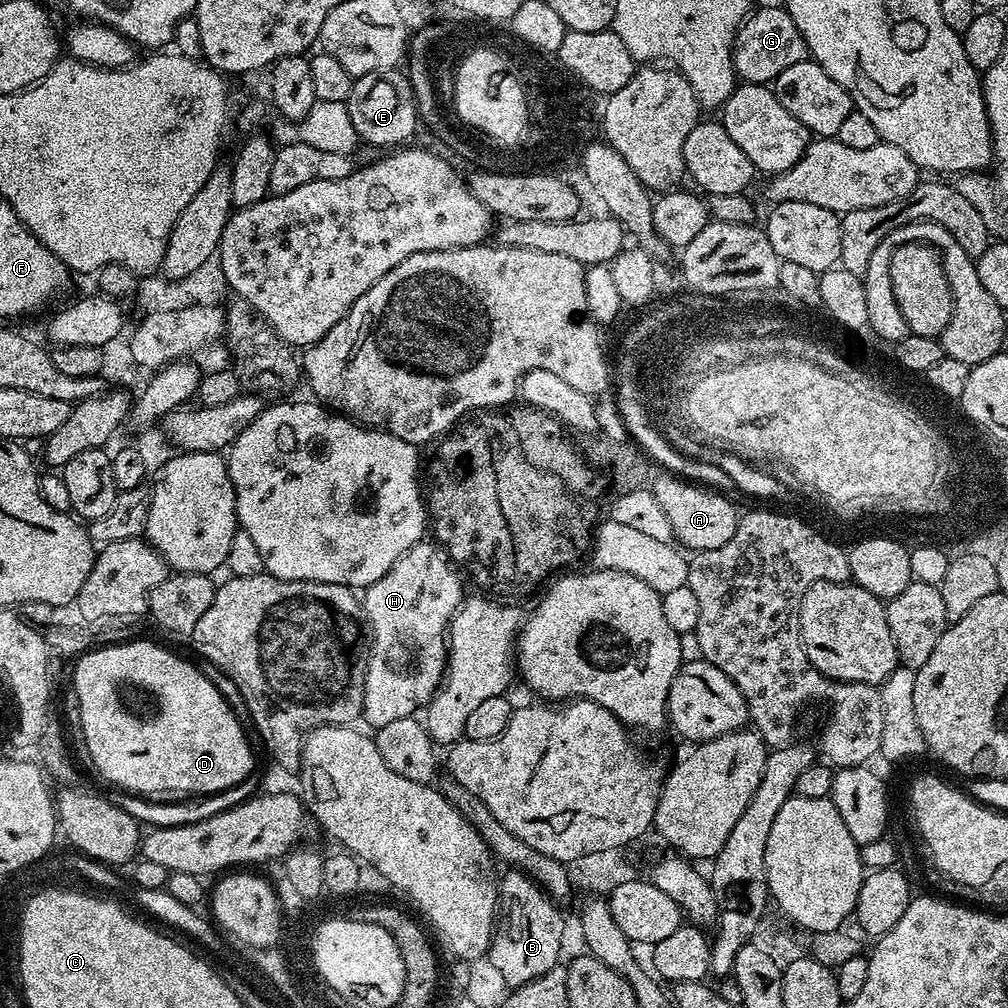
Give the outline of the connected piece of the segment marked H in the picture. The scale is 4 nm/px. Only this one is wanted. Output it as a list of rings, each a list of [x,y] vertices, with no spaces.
[[[421,542],[406,550],[378,582],[363,589],[362,616],[370,629],[371,643],[373,640],[380,652],[392,652],[400,644],[416,652],[416,665],[409,672],[395,668],[388,660],[376,660],[373,664],[371,661],[367,665],[362,720],[369,724],[369,729],[381,728],[398,718],[416,716],[434,699],[448,668],[448,626],[460,607],[457,599],[452,565],[432,542]]]

